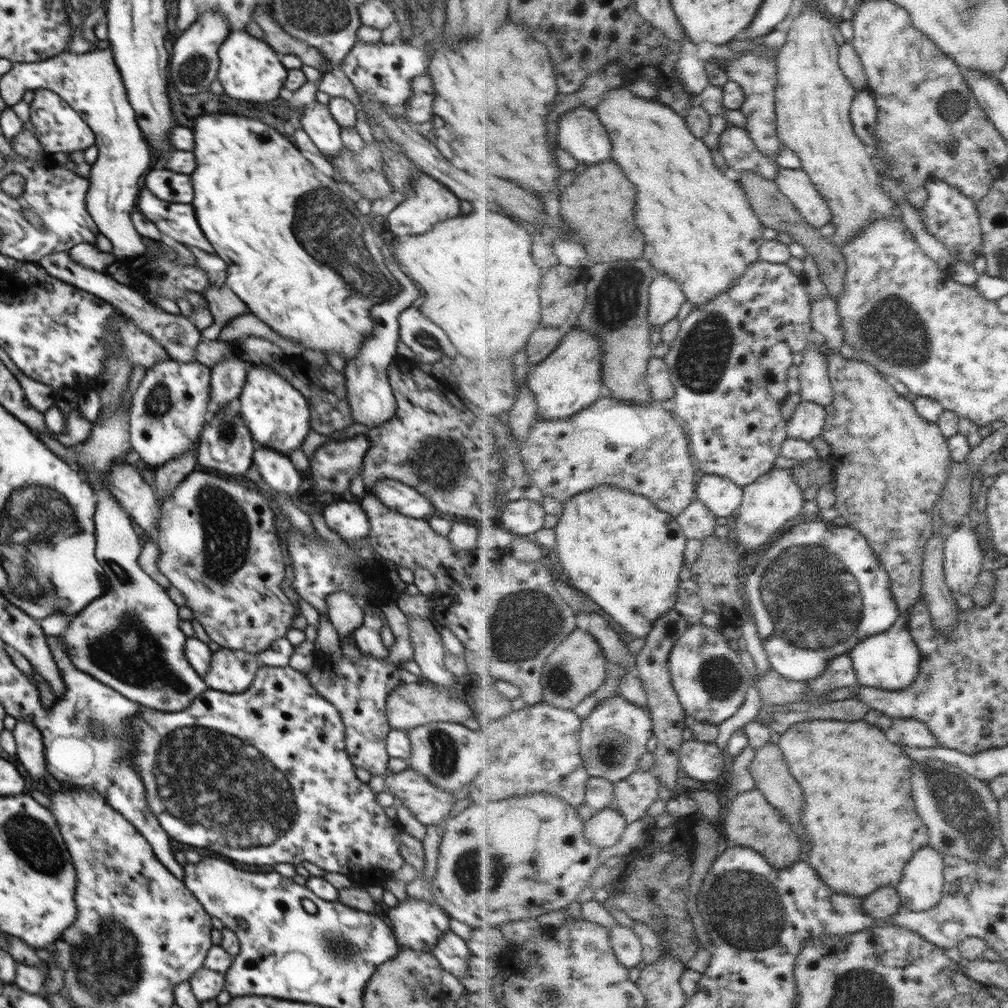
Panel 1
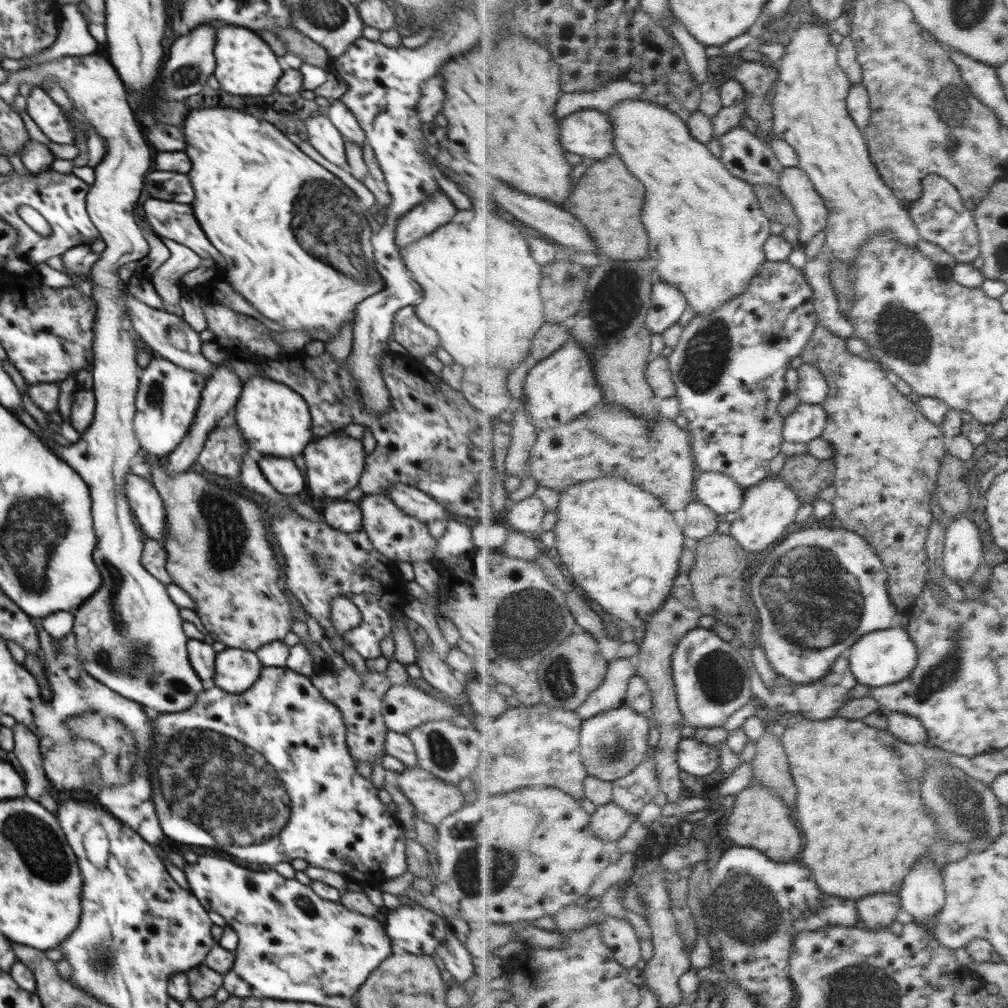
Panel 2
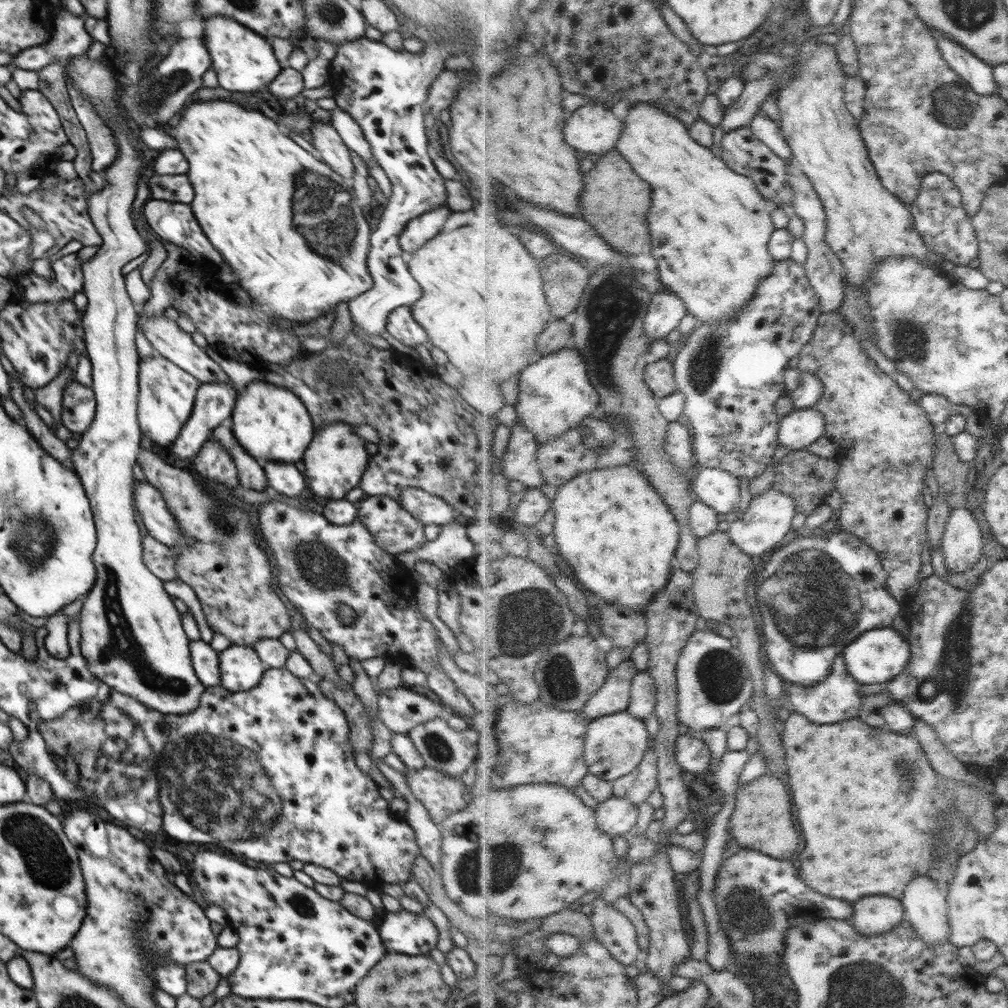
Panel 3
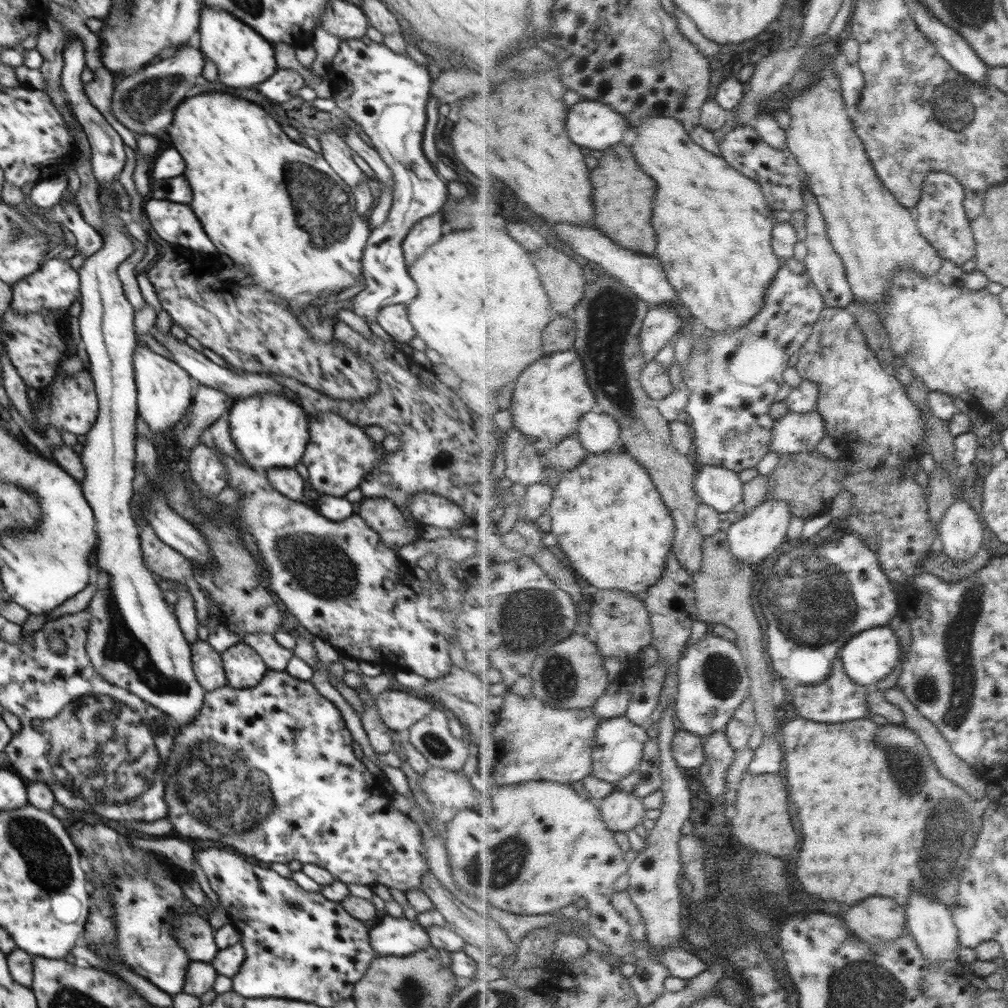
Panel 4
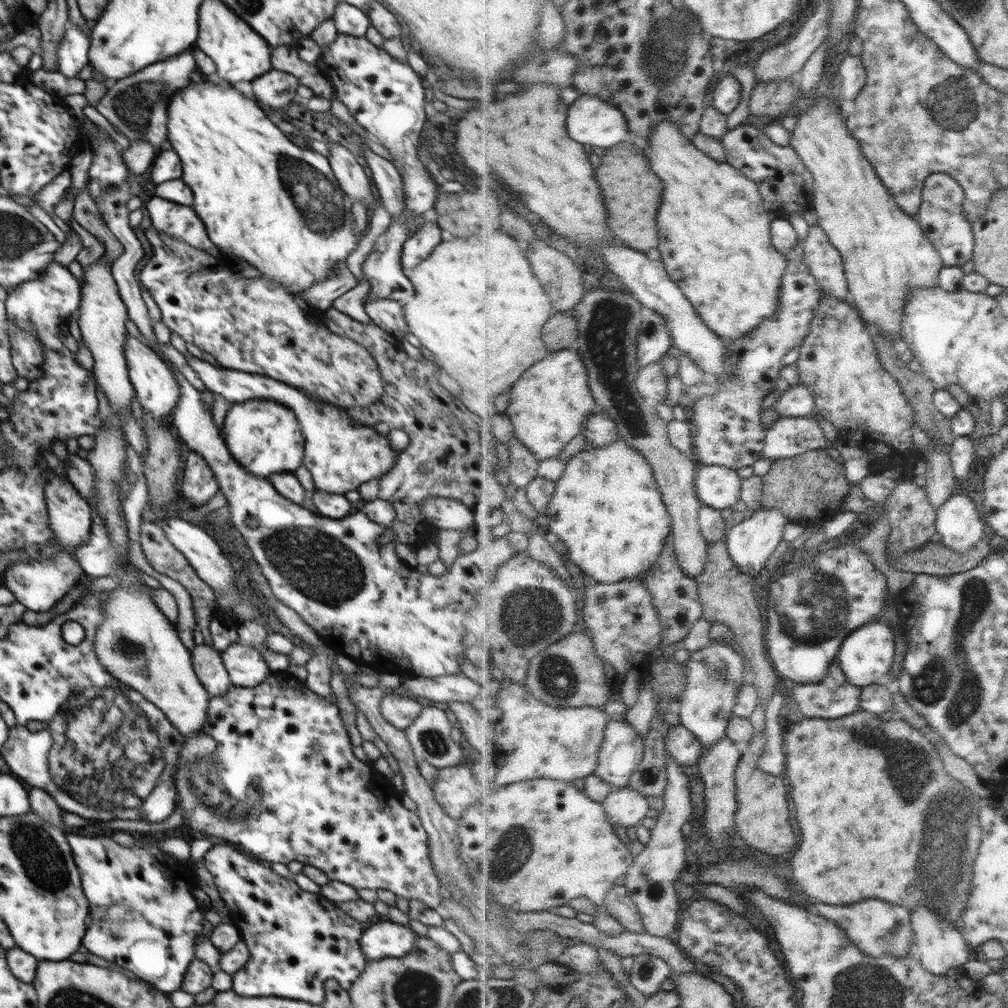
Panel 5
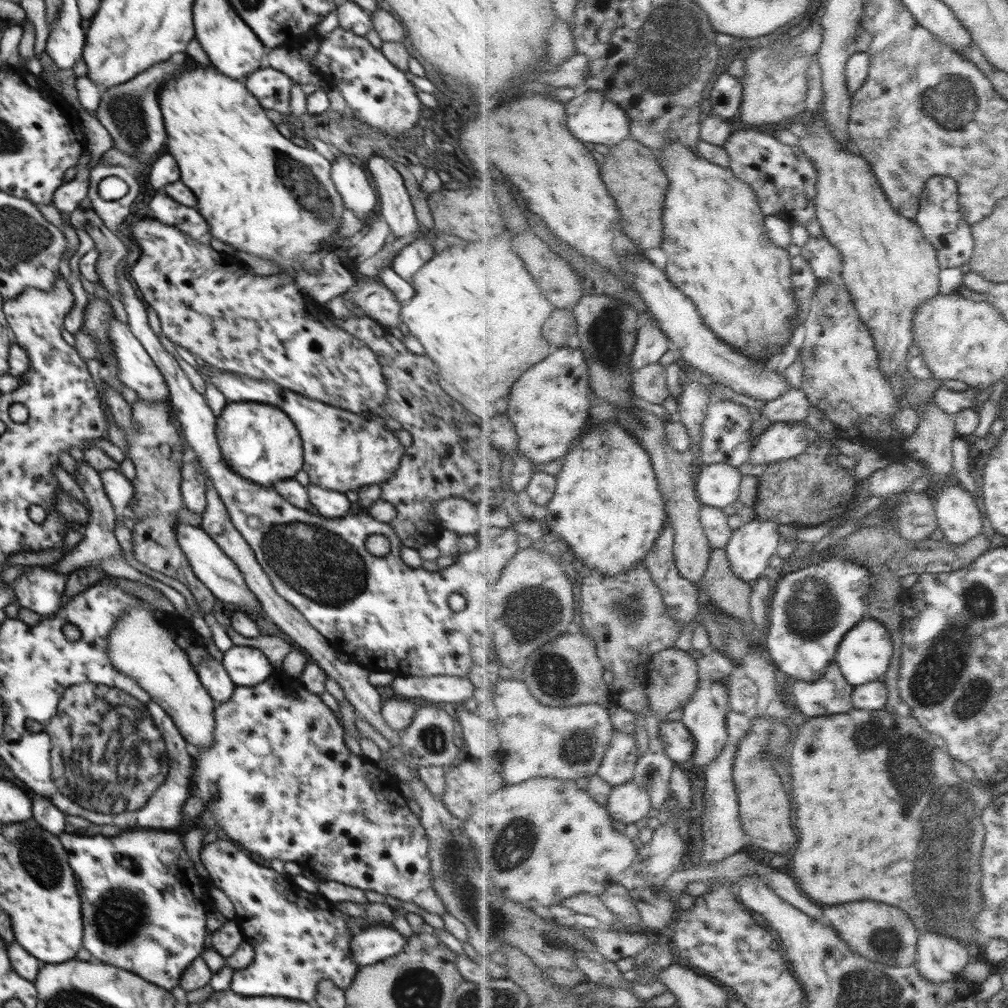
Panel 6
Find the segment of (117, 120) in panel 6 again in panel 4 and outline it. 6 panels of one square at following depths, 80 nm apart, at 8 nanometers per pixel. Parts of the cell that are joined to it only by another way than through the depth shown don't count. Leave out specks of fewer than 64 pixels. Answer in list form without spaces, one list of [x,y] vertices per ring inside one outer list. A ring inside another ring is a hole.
[[[188,44],[182,45],[172,57],[146,64],[135,76],[125,77],[113,88],[114,116],[136,137],[149,134],[166,139],[166,129],[172,124],[176,106],[182,102],[182,98],[199,88],[204,64],[203,52]]]

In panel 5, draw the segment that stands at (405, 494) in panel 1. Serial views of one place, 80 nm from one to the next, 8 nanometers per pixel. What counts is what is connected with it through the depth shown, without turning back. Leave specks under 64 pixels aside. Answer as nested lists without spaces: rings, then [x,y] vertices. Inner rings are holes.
[[[426,498],[420,505],[423,515],[433,527],[444,530],[463,530],[475,533],[475,509],[448,498]]]

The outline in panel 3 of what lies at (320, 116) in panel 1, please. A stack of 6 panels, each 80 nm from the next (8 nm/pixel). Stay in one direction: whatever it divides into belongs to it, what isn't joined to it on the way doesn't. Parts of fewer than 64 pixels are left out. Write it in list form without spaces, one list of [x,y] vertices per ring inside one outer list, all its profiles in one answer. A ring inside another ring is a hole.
[[[317,122],[311,134],[312,144],[321,160],[343,179],[352,182],[354,163],[349,148],[340,138],[339,132],[330,122]]]

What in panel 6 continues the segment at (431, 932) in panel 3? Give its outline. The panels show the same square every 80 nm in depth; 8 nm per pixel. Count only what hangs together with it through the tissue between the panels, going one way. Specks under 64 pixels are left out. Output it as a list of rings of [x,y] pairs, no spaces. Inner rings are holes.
[[[392,924],[371,926],[351,938],[353,959],[357,962],[358,968],[376,964],[399,954],[406,946],[407,939]]]

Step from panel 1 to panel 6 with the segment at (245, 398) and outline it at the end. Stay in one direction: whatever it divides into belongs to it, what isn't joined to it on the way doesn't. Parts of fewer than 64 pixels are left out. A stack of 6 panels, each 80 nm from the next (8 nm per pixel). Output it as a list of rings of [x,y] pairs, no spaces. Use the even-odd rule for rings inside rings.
[[[227,402],[216,419],[216,438],[225,463],[240,476],[273,488],[279,480],[294,479],[303,468],[303,442],[292,420],[276,406],[258,402]]]

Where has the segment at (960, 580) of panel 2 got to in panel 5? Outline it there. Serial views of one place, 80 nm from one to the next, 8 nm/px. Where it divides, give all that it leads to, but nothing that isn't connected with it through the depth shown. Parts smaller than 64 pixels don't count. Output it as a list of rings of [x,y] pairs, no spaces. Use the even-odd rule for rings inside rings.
[[[962,487],[942,503],[936,514],[941,542],[953,552],[968,552],[984,536],[984,522],[980,522],[974,502]]]

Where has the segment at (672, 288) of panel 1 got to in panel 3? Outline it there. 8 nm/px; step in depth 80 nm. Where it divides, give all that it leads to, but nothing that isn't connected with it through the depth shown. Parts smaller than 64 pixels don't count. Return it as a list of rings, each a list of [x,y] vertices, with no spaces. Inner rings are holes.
[[[668,288],[654,296],[646,319],[647,333],[652,337],[653,344],[670,336],[688,313],[687,302],[676,291]]]

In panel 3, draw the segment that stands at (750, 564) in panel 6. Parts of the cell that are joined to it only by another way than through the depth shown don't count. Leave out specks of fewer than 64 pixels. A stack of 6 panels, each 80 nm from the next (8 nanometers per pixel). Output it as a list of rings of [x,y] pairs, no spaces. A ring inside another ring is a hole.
[[[772,487],[770,490],[760,494],[760,496],[753,498],[747,512],[741,514],[737,521],[731,523],[728,531],[736,544],[741,546],[748,554],[762,556],[762,554],[774,550],[778,544],[782,544],[788,538],[788,534],[793,530],[798,513],[796,500],[792,496],[788,496],[784,491]]]

